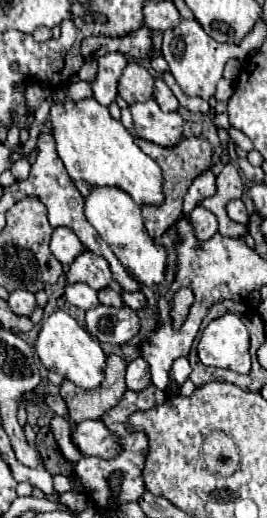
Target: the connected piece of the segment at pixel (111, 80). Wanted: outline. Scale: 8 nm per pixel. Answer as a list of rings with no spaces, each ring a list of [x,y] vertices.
[[[110,52],[98,58],[98,76],[92,82],[92,90],[94,90],[94,98],[102,106],[109,107],[114,102],[116,86],[126,64],[128,64],[128,56],[124,56],[122,52]]]

